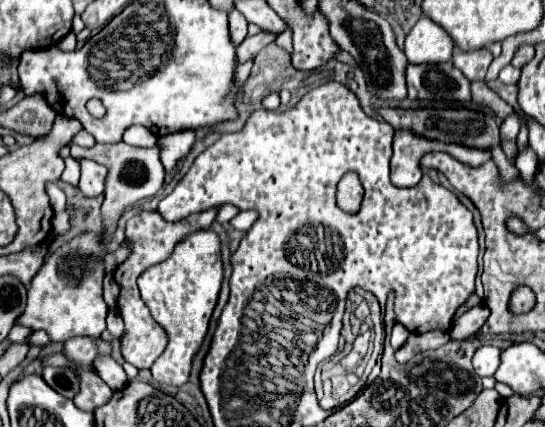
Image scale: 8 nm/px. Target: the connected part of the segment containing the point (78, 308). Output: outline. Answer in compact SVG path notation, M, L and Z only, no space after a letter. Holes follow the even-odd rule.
M82 232L56 248L32 278L28 286L28 306L16 322L30 330L46 330L50 340L56 344L64 344L74 336L100 338L106 330L106 312L109 311L102 298L104 256L106 248L102 246L102 232ZM68 252L88 252L88 256L92 256L92 270L84 272L84 280L80 280L80 284L68 284L68 280L60 276L60 264L64 264L64 256L68 256Z

